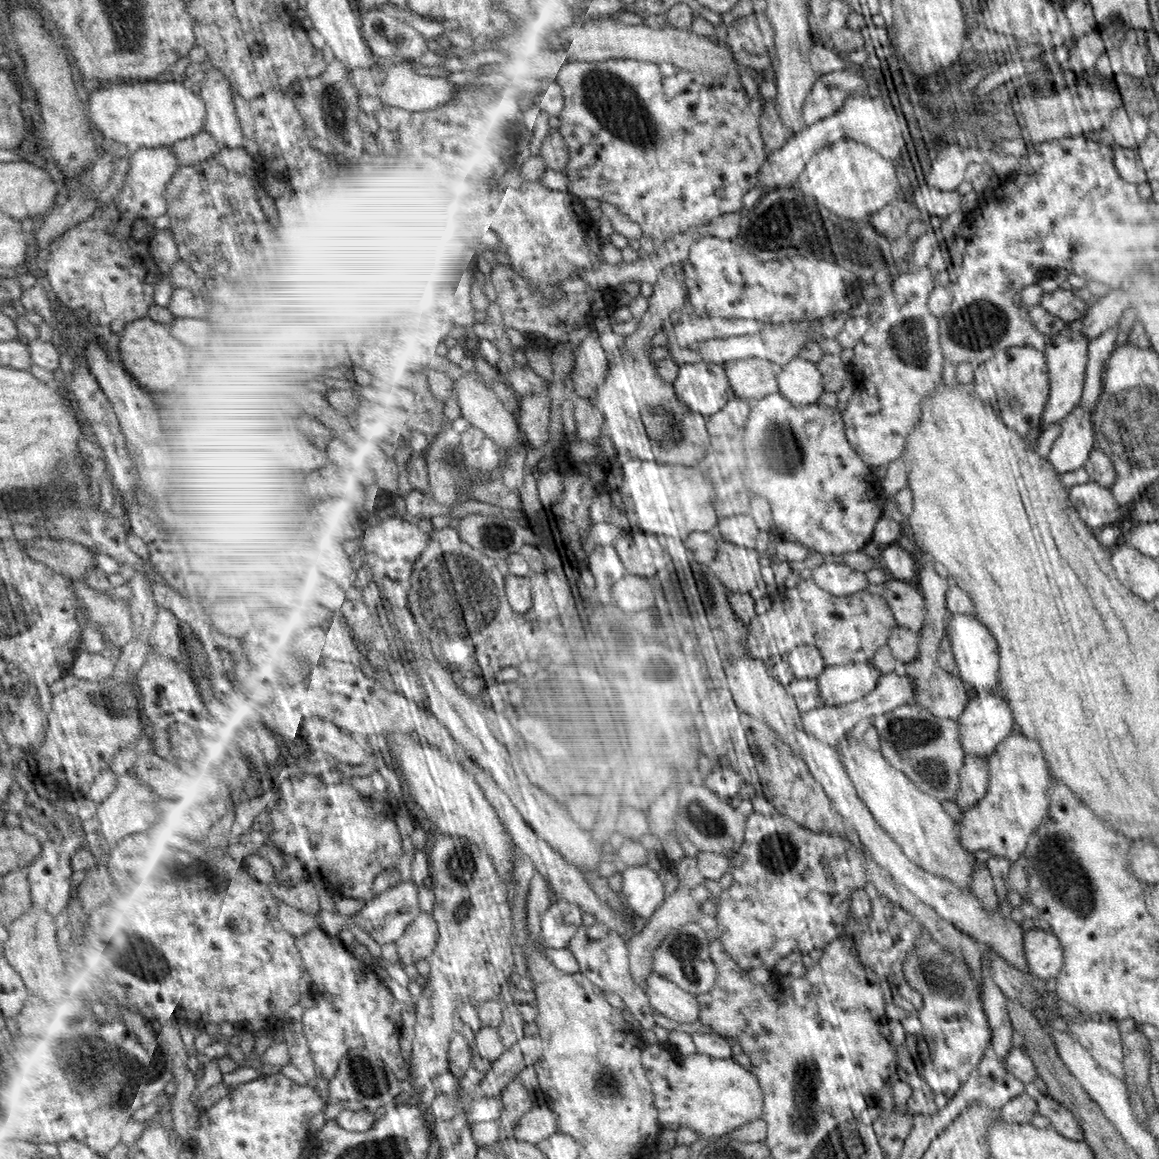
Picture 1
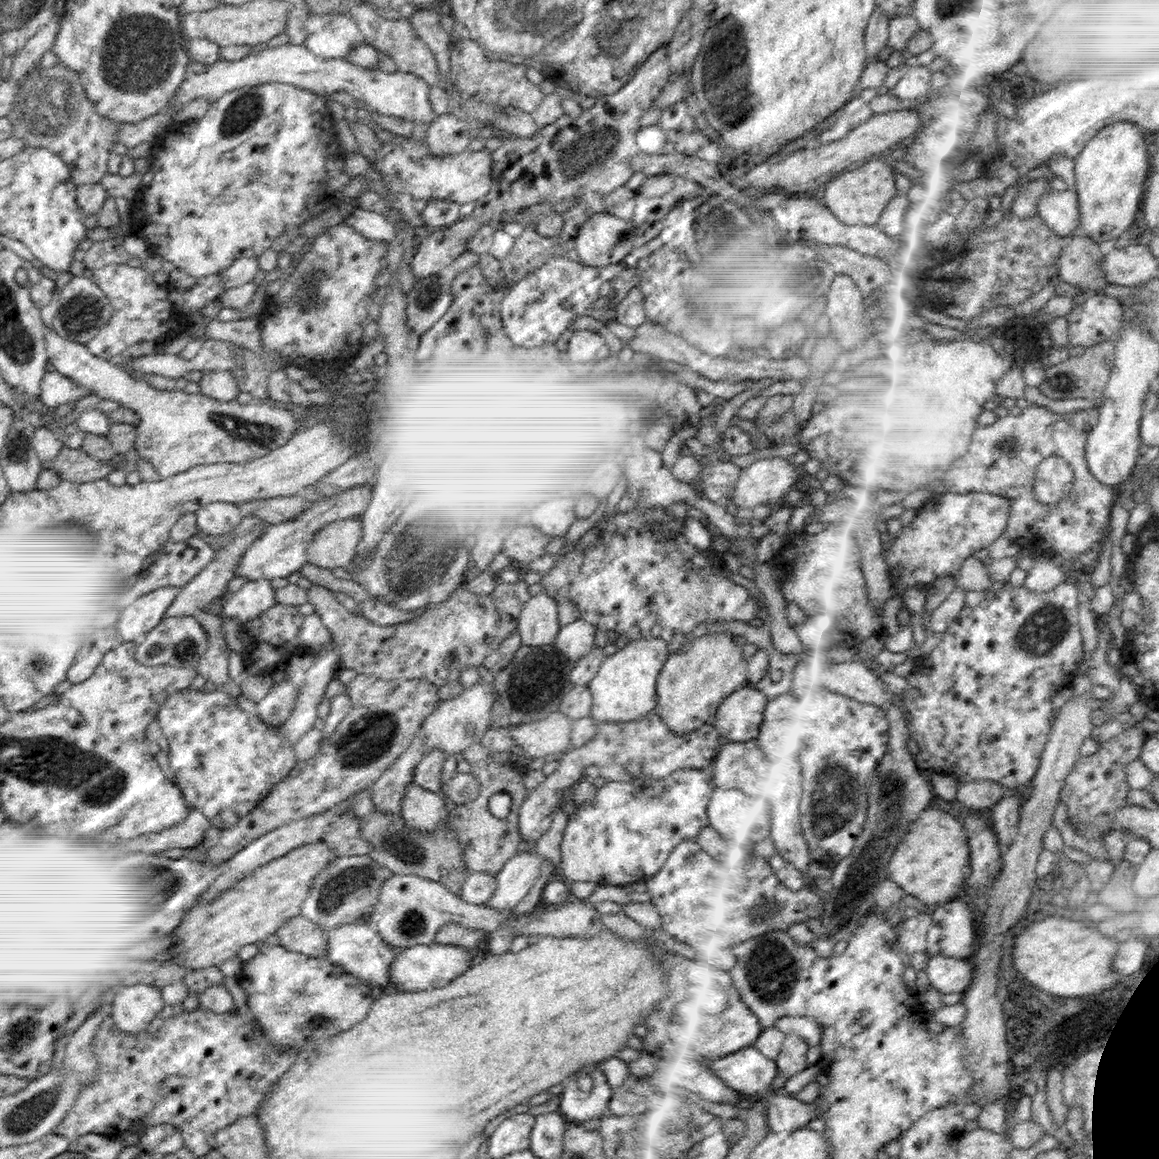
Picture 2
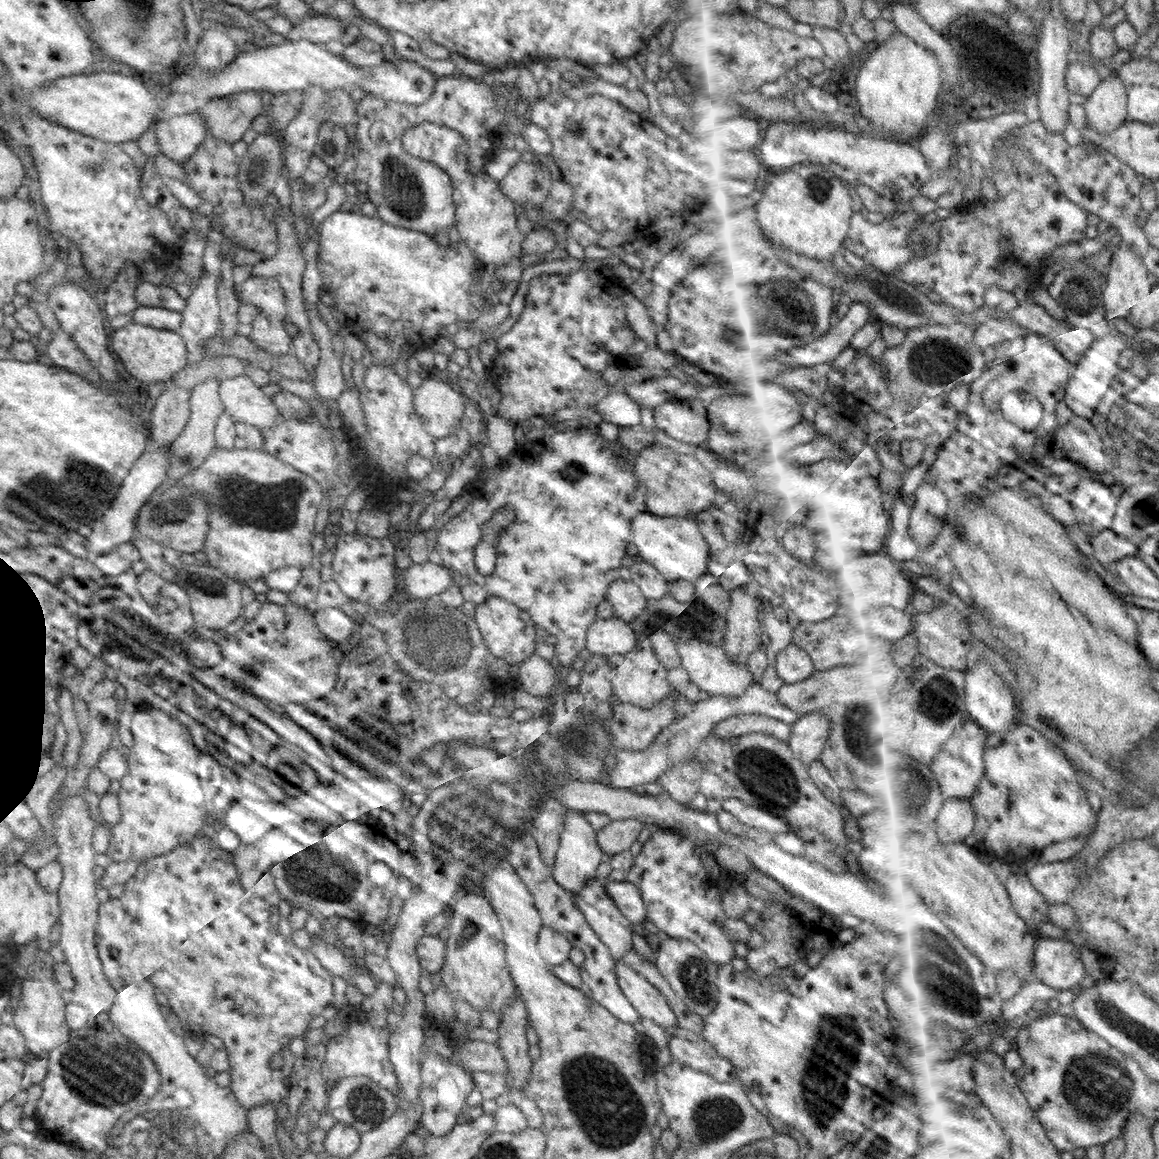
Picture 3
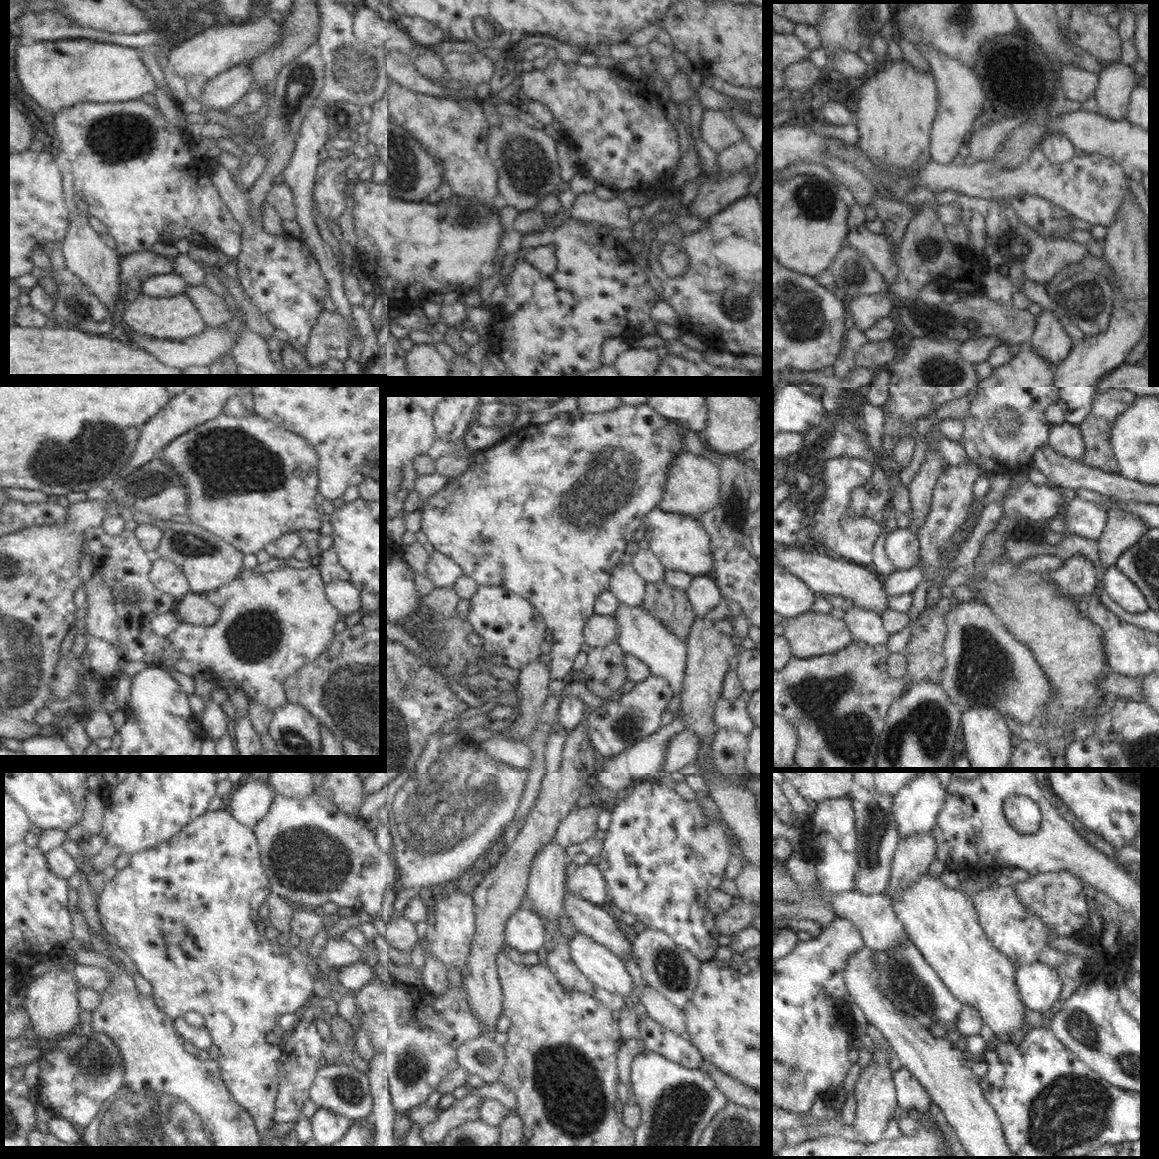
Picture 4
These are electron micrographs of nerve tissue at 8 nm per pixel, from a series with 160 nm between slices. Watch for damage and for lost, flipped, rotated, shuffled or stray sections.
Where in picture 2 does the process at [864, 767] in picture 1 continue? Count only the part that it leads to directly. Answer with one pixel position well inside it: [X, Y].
[246, 913]

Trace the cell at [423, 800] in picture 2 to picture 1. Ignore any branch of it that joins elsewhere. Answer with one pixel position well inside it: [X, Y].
[838, 684]

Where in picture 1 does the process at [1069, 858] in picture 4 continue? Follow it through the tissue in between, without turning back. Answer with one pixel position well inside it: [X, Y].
[1018, 798]

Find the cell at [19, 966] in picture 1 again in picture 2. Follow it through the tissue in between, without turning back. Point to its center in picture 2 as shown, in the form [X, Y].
[257, 23]

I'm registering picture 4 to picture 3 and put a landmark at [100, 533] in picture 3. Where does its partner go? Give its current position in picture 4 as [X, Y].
[104, 496]

